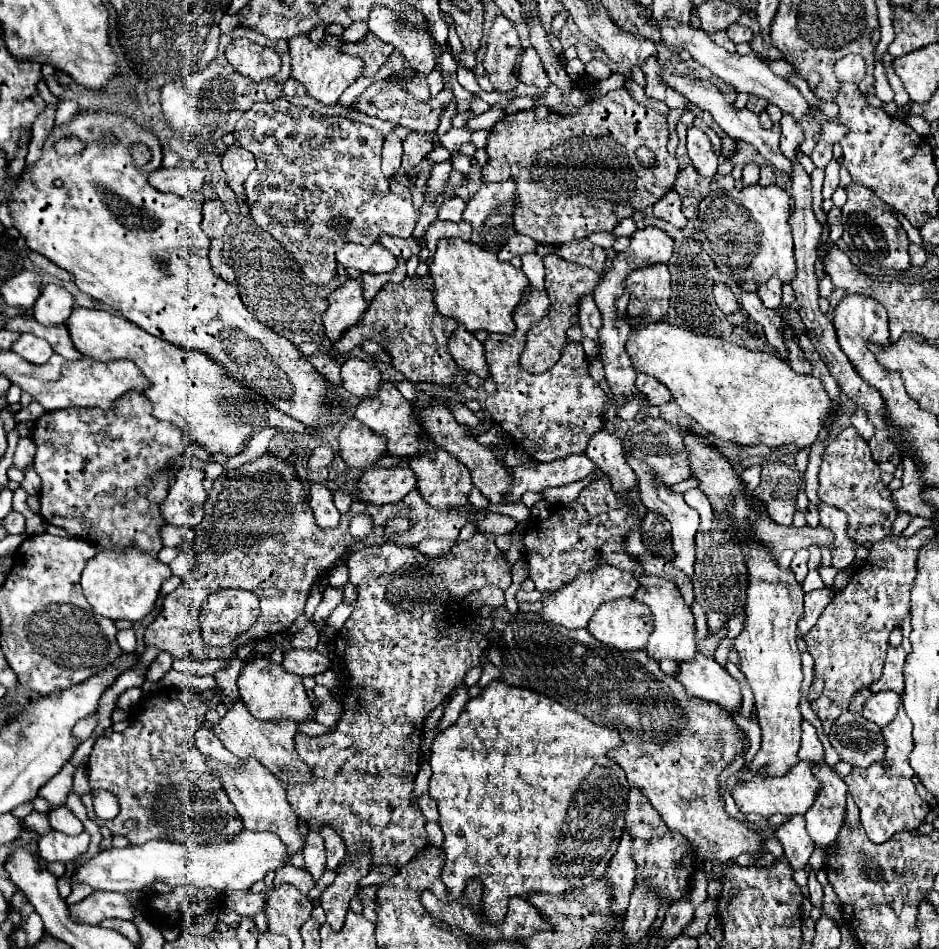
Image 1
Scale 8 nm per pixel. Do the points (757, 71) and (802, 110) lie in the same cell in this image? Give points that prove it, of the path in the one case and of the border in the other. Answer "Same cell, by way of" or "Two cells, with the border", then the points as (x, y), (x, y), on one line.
Same cell, by way of (782, 93)

